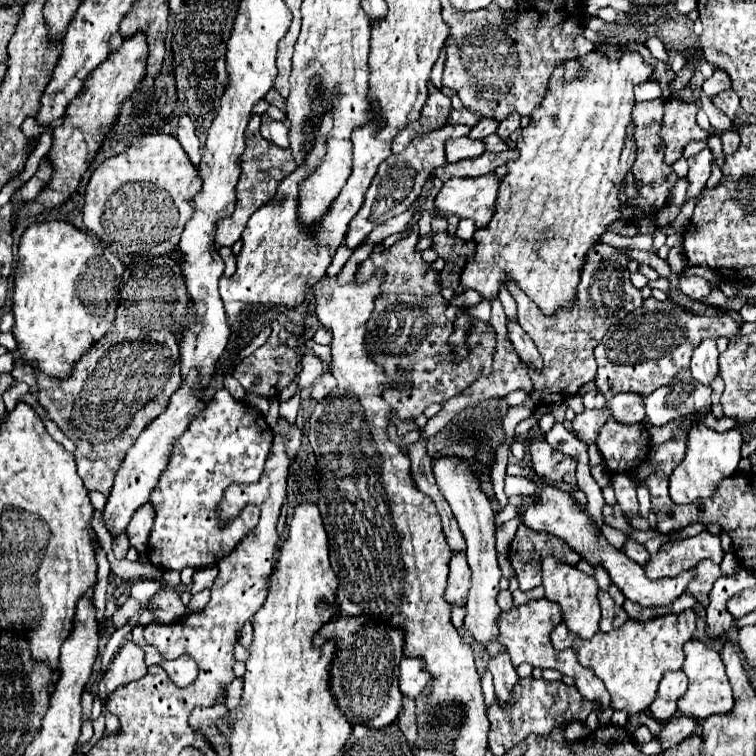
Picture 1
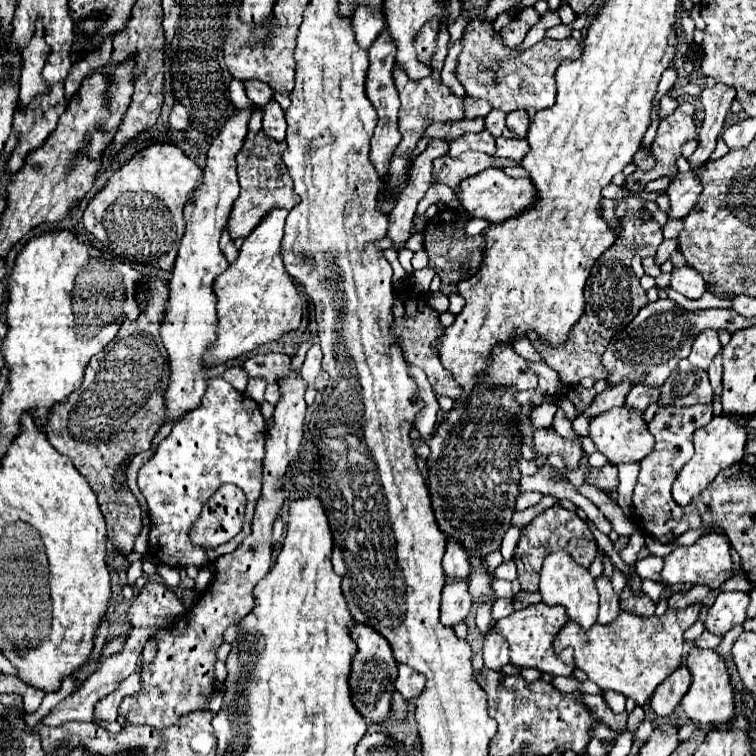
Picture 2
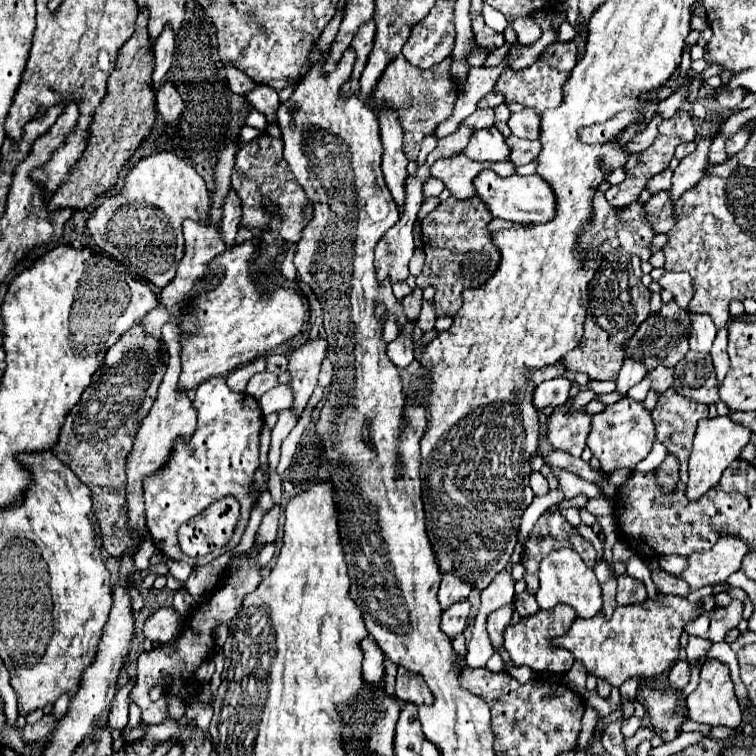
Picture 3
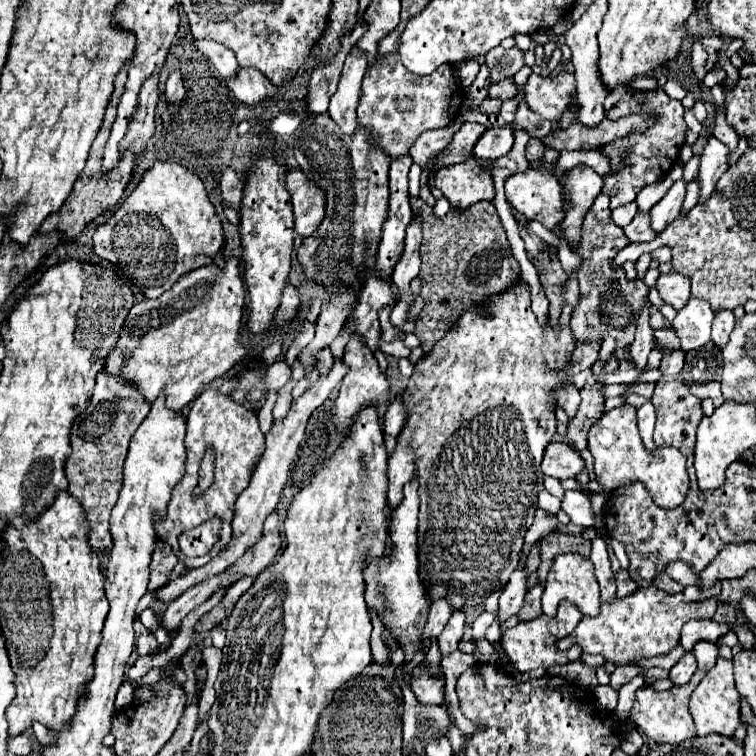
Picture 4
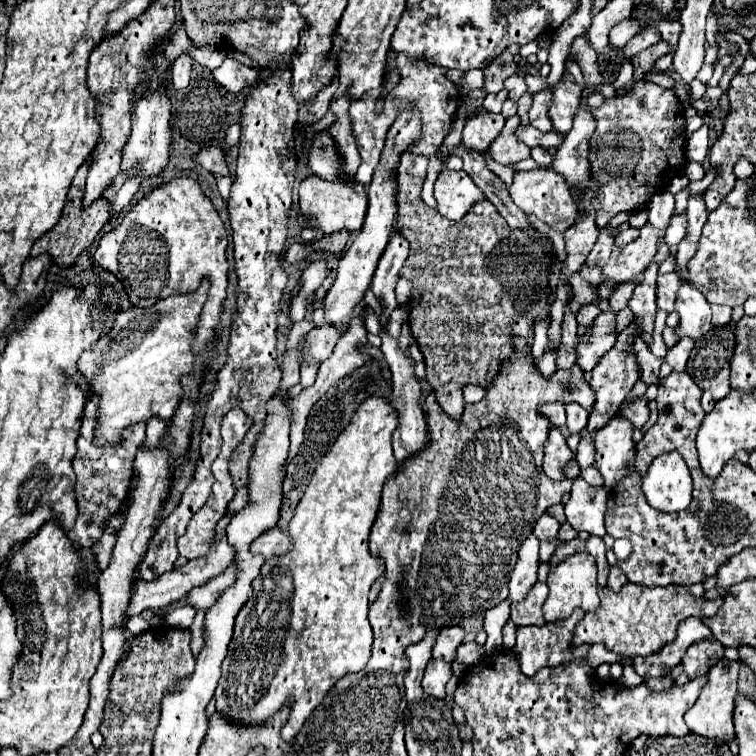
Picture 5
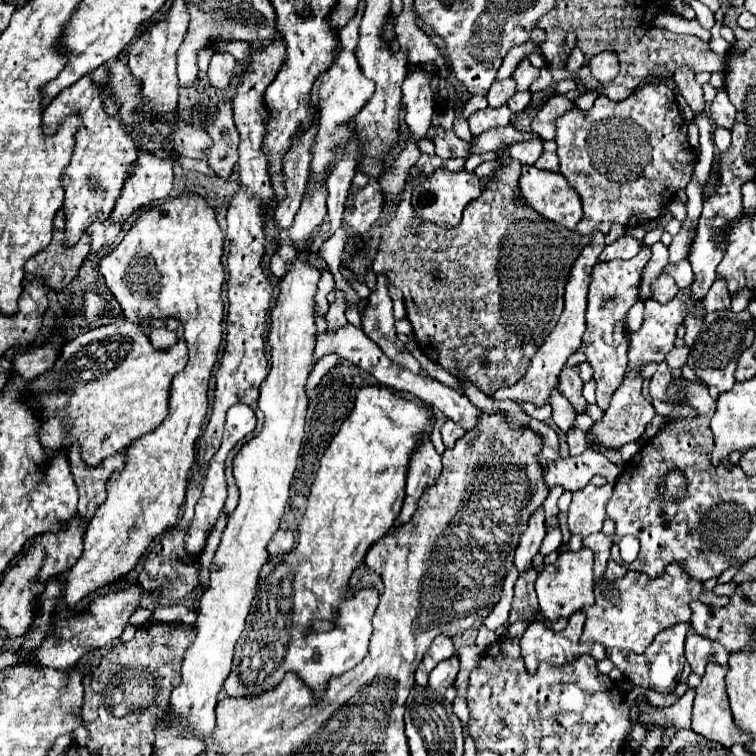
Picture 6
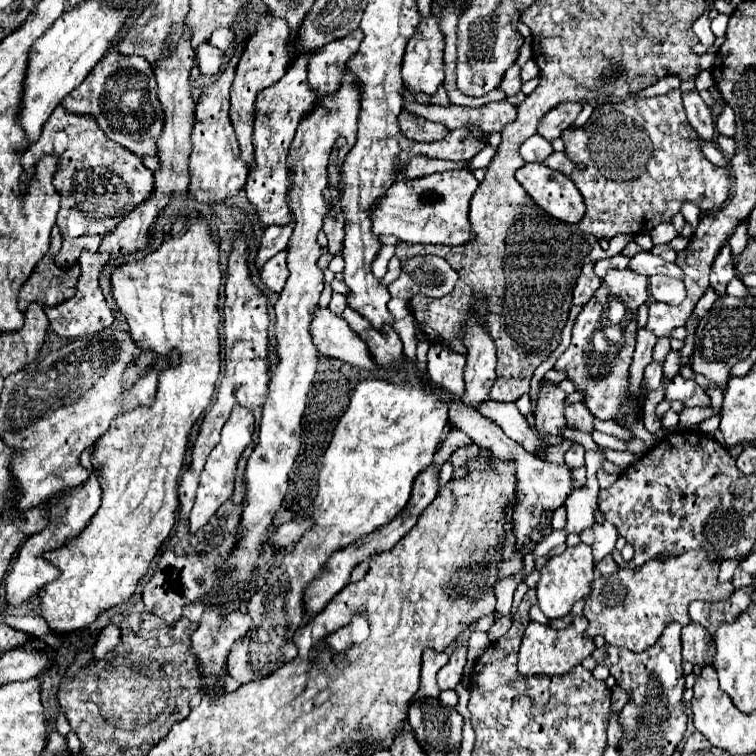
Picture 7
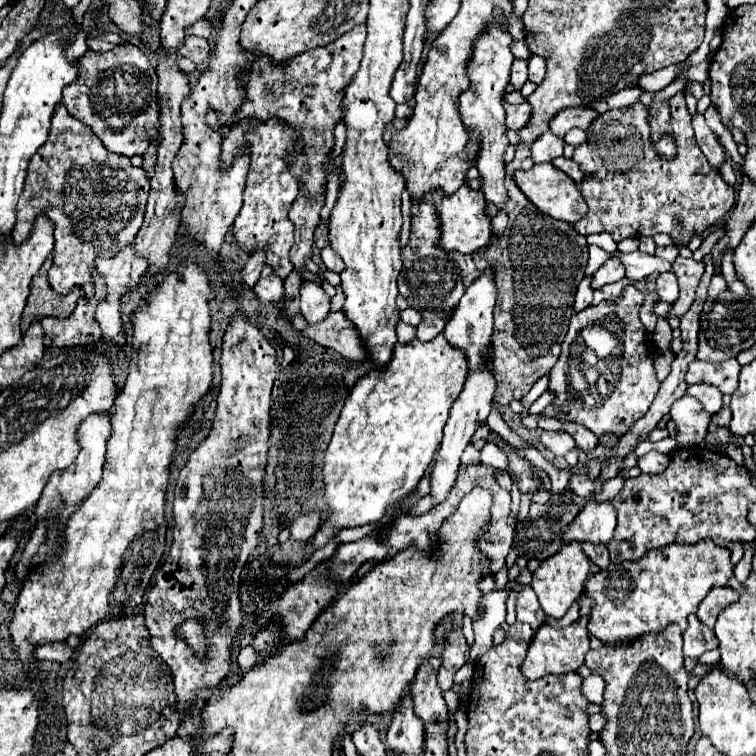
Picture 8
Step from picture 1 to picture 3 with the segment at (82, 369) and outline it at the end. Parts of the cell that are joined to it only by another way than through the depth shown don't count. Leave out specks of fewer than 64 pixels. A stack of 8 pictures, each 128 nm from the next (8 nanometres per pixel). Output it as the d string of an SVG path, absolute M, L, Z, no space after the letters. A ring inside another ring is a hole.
M136 324L108 350L108 356L94 372L94 378L84 390L80 402L66 414L54 446L56 456L92 490L102 548L110 556L122 556L124 550L136 546L136 534L128 524L126 458L142 420L154 404L162 378L162 344Z

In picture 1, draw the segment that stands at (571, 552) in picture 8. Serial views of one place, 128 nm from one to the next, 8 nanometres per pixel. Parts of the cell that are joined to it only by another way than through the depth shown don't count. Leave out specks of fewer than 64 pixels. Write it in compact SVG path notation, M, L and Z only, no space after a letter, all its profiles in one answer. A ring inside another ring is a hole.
M546 558L542 562L542 584L546 588L546 598L560 604L564 612L564 624L576 632L580 638L592 638L600 628L599 588L594 576L576 570L570 564L558 562L556 558Z

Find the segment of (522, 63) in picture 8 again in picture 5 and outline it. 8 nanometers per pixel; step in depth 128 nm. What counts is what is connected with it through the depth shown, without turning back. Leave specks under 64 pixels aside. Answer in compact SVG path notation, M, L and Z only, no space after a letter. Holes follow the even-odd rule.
M500 90L498 94L488 94L486 100L484 100L484 108L486 108L488 112L498 114L500 108L502 108L502 102L504 102L506 98L508 98L508 92L506 92L506 90Z

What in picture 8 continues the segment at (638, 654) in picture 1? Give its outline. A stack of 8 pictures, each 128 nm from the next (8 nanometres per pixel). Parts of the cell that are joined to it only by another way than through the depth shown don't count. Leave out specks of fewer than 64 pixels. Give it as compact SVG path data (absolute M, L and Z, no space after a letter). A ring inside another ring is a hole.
M702 540L698 544L670 544L658 550L646 552L638 562L624 562L624 564L612 564L606 570L596 572L586 582L586 596L594 600L594 606L590 608L590 620L588 620L588 632L602 640L606 646L630 646L638 640L638 636L648 632L662 632L670 624L678 624L682 630L686 630L686 618L696 612L702 598L710 592L712 586L728 586L728 580L734 576L734 564L730 562L730 550L718 548L714 542Z

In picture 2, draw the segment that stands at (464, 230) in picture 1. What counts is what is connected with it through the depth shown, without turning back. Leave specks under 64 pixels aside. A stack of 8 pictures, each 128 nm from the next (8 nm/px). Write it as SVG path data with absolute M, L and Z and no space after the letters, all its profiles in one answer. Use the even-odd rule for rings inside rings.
M471 218L465 223L465 231L468 235L474 236L481 234L486 227L489 226L489 222L480 218Z

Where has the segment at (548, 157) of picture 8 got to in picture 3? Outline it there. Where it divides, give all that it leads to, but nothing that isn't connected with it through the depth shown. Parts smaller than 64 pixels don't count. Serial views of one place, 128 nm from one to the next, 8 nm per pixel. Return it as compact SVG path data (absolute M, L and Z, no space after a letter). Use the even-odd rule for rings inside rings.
M492 126L478 130L470 136L466 148L462 150L464 156L472 160L490 160L490 162L500 162L508 158L508 146L504 142L504 136Z

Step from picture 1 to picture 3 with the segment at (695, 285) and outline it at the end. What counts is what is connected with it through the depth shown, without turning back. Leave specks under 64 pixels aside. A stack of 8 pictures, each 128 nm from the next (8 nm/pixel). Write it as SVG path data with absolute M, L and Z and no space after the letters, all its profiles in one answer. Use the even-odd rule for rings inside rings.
M666 272L660 280L660 286L664 290L670 290L674 294L674 300L678 306L688 308L688 302L692 300L694 294L694 280L686 272Z

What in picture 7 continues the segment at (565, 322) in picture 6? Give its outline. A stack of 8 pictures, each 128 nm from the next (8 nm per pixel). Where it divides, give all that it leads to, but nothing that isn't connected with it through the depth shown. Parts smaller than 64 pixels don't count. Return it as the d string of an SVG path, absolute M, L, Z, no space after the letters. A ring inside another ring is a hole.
M586 264L586 266L582 268L582 274L580 274L576 286L574 286L572 304L584 306L584 304L592 298L594 290L596 290L598 286L600 286L600 278L594 274L594 264ZM542 380L540 392L536 400L536 430L544 436L558 436L560 428L566 424L564 420L564 390L556 382Z

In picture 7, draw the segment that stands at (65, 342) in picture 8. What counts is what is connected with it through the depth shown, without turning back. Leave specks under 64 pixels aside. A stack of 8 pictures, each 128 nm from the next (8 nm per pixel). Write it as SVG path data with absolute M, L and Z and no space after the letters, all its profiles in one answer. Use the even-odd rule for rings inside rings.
M90 250L82 252L82 256L80 256L82 274L78 278L78 288L76 288L74 298L68 298L66 302L46 310L50 326L58 336L62 336L62 338L82 338L82 336L96 334L96 332L108 328L114 322L114 316L112 316L110 308L106 306L106 298L104 298L104 294L98 286L98 276L100 276L106 262L108 262L106 252L90 252Z

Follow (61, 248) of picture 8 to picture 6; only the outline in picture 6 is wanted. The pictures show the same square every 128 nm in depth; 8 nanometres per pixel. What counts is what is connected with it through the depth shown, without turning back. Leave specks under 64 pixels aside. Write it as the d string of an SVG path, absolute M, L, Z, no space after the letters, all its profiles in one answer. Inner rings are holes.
M90 74L82 76L66 90L62 90L44 110L44 124L46 132L52 134L58 128L58 122L66 118L66 114L80 114L82 128L78 130L74 158L64 172L64 212L66 212L66 244L74 244L82 232L94 220L108 218L114 202L118 198L118 188L122 188L122 178L126 178L126 170L130 170L130 162L134 162L136 144L128 134L124 122L118 116L110 116L104 110L104 94L102 86L92 80Z

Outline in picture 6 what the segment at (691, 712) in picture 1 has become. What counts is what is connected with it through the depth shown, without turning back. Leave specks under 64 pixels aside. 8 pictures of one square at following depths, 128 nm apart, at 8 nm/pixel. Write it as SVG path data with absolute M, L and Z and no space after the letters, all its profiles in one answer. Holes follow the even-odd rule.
M718 664L706 666L706 674L702 676L702 682L696 688L696 698L692 708L692 730L708 740L714 740L730 748L732 744L744 744L746 736L734 726L734 720L730 718L730 704L726 698L726 672L728 666L718 666Z

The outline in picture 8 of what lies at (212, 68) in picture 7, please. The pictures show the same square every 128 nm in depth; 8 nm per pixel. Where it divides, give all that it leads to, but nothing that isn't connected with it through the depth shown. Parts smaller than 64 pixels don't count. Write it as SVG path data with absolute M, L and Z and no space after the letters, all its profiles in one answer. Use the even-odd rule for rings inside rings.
M190 36L190 42L186 42L186 50L182 50L182 54L186 54L186 58L190 58L196 66L206 64L210 58L210 52L212 52L210 42L198 36Z

